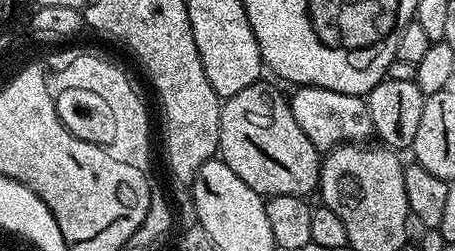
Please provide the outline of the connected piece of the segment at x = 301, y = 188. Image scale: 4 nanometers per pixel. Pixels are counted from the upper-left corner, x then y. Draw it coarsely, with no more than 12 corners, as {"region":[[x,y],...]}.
{"region":[[267,80],[219,108],[218,157],[253,192],[307,198],[321,152]]}

